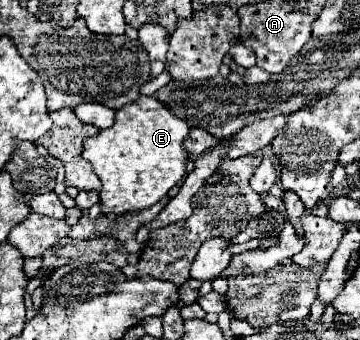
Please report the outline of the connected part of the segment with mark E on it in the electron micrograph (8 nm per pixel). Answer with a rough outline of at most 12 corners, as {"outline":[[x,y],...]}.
{"outline":[[154,96],[116,110],[82,156],[104,214],[156,204],[190,128]]}

